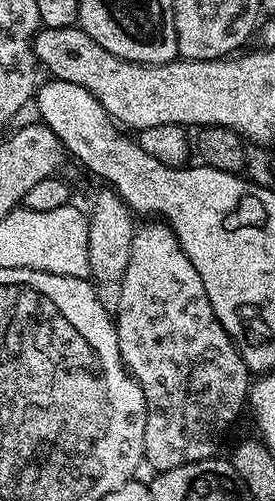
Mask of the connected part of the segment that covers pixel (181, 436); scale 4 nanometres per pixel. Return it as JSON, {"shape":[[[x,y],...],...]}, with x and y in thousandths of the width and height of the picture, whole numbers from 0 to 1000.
{"shape":[[[615,449],[589,451],[516,451],[484,461],[484,483],[473,489],[473,517],[462,523],[458,541],[436,557],[444,581],[429,587],[429,627],[422,619],[422,657],[429,663],[429,693],[444,705],[444,721],[458,725],[458,737],[484,747],[487,756],[516,770],[524,798],[531,800],[531,852],[524,854],[524,886],[516,902],[527,928],[564,930],[564,940],[622,938],[644,930],[665,930],[687,922],[724,922],[745,914],[782,912],[793,882],[778,872],[807,866],[865,834],[880,810],[898,808],[902,788],[916,768],[913,741],[895,737],[895,721],[880,715],[880,705],[851,687],[851,677],[829,671],[829,663],[800,647],[800,639],[782,631],[771,607],[756,599],[756,583],[742,575],[742,559],[727,559],[727,543],[684,519],[684,511],[662,501],[662,491],[647,485],[647,473]]]}

